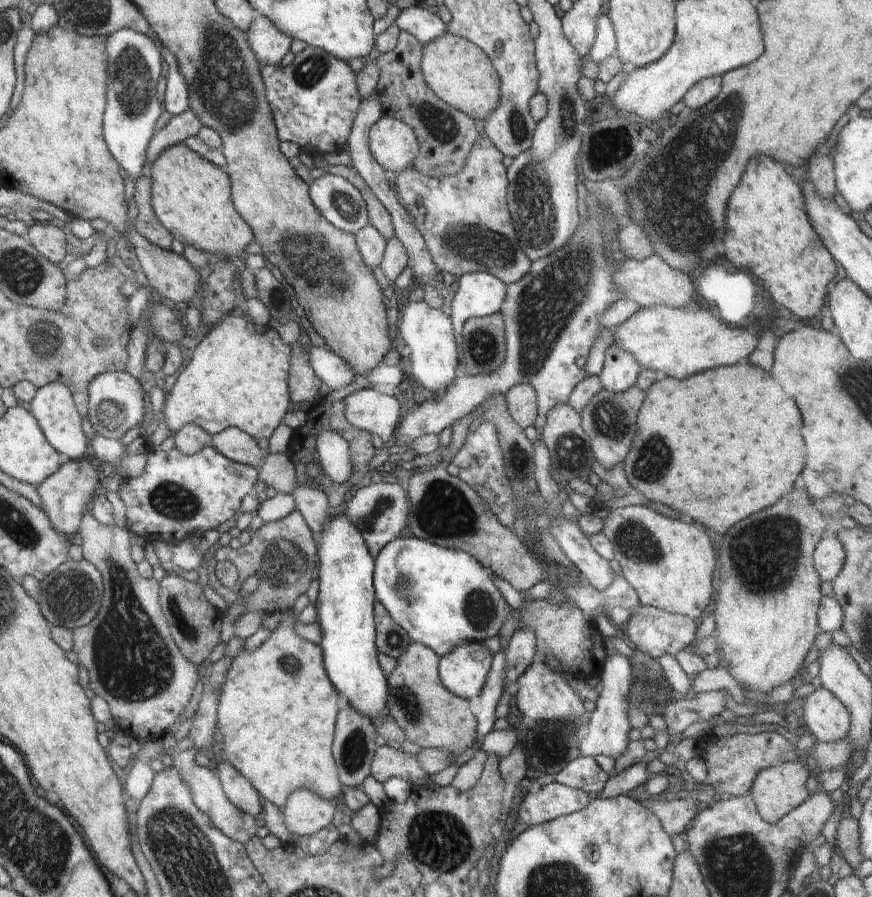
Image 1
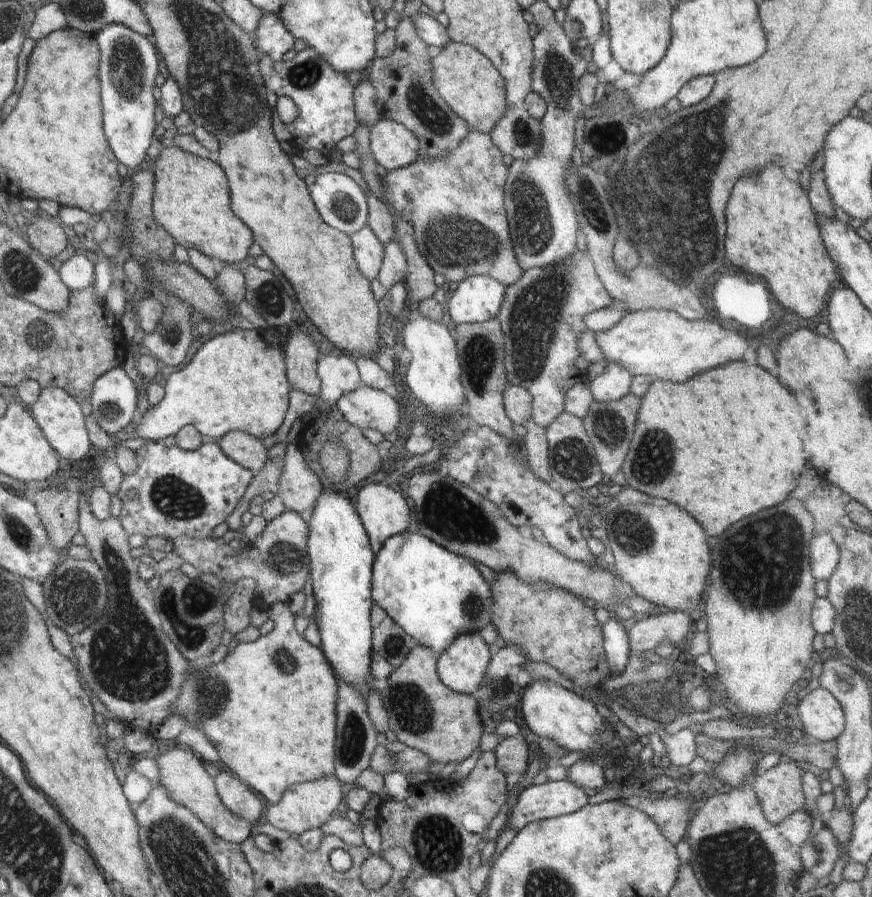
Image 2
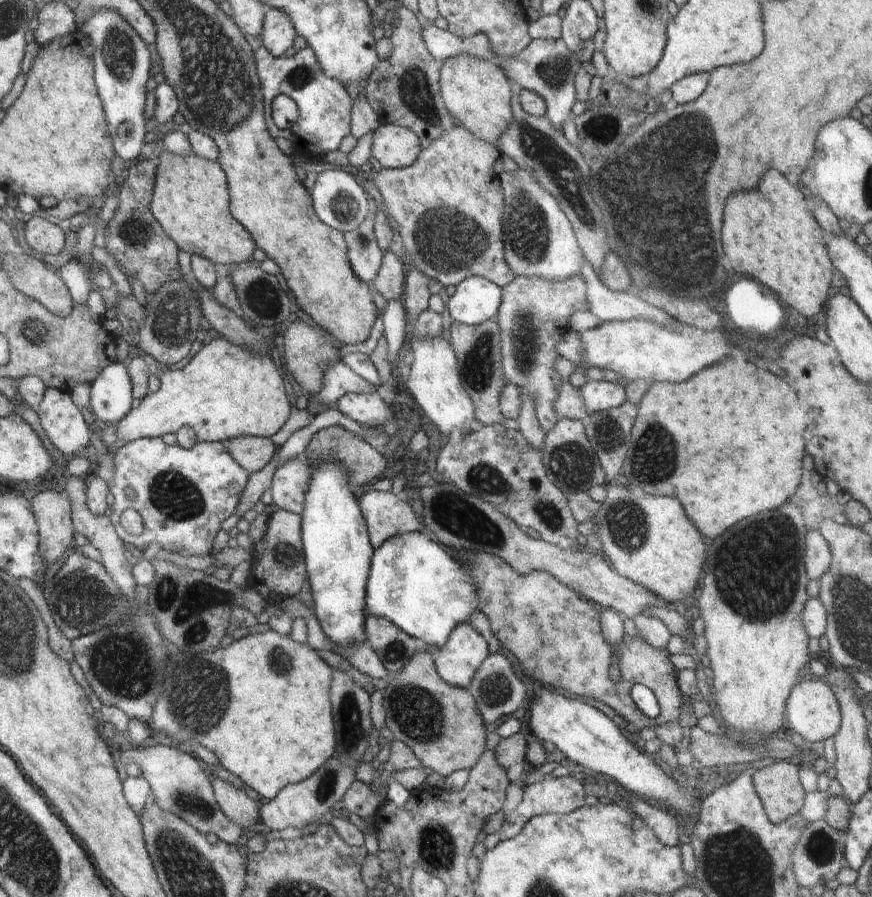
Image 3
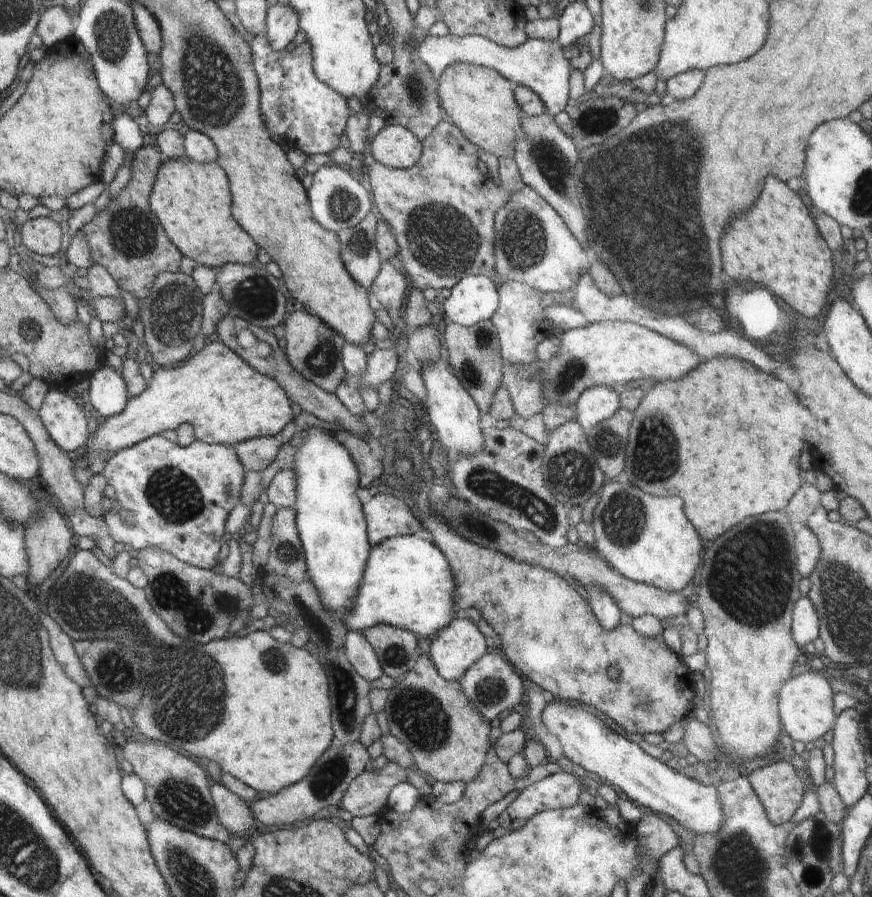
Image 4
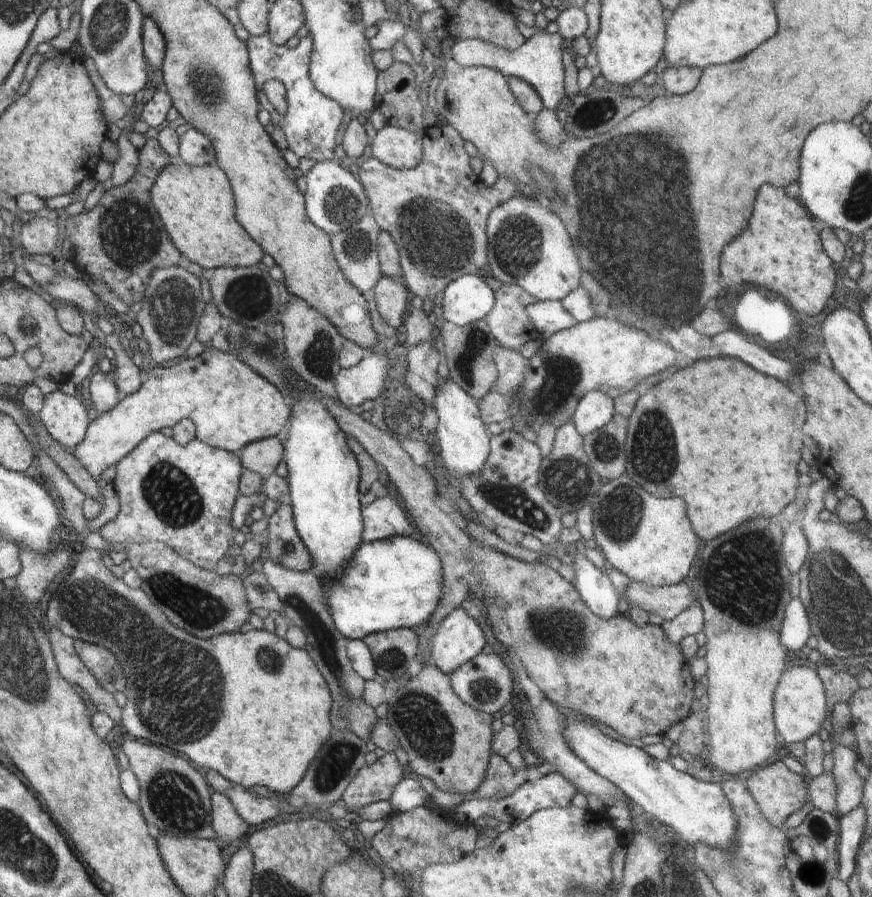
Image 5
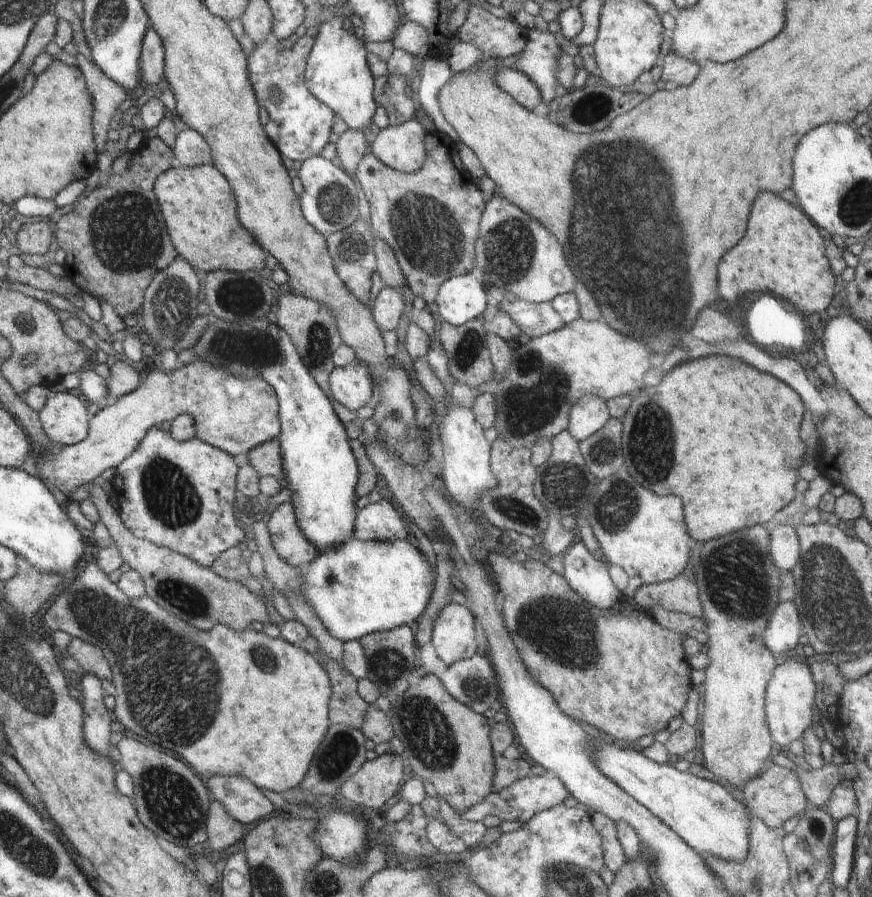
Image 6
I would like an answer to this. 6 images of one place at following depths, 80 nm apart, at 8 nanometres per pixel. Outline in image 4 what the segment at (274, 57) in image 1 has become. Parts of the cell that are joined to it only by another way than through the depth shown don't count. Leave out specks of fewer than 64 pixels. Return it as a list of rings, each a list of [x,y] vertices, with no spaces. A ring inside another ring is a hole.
[[[275,4],[267,10],[264,34],[270,46],[276,51],[283,51],[298,34],[299,16],[287,5]]]

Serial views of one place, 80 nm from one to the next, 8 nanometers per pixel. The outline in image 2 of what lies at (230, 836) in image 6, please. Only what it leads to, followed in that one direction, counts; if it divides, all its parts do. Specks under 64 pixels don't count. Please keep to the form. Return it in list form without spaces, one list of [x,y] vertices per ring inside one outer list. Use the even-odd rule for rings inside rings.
[[[220,771],[215,779],[219,797],[223,799],[224,806],[227,806],[228,810],[250,822],[262,822],[266,802],[245,785],[236,773]]]

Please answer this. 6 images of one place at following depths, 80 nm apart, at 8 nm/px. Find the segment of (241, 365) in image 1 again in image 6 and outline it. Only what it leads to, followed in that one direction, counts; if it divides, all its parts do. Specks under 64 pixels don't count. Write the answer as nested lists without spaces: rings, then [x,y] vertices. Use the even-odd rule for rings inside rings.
[[[196,359],[187,365],[182,365],[181,367],[176,366],[175,369],[172,369],[168,373],[163,372],[157,367],[146,370],[143,374],[142,382],[138,385],[136,390],[129,392],[127,395],[122,395],[121,397],[116,398],[112,403],[108,403],[106,406],[101,407],[99,412],[96,415],[93,415],[91,418],[91,432],[87,434],[87,437],[76,443],[75,445],[68,445],[67,447],[62,448],[58,453],[52,453],[50,451],[39,452],[36,455],[36,463],[38,464],[38,470],[40,474],[49,480],[50,483],[57,486],[60,491],[62,491],[66,496],[70,493],[74,493],[76,489],[80,488],[84,482],[89,483],[93,482],[95,478],[101,475],[104,470],[108,468],[114,468],[126,461],[128,456],[130,456],[140,444],[142,444],[143,437],[146,436],[152,427],[159,427],[162,422],[172,422],[176,417],[179,417],[183,414],[189,414],[195,422],[195,437],[197,439],[202,439],[204,442],[210,443],[212,446],[219,448],[220,450],[227,451],[228,454],[232,454],[233,457],[241,456],[245,457],[246,454],[254,449],[255,446],[262,445],[266,440],[272,440],[273,438],[278,438],[280,434],[280,419],[279,419],[279,397],[276,394],[275,387],[270,386],[263,378],[244,378],[239,377],[238,375],[233,375],[227,373],[224,368],[214,366],[212,363],[209,363],[204,359]]]

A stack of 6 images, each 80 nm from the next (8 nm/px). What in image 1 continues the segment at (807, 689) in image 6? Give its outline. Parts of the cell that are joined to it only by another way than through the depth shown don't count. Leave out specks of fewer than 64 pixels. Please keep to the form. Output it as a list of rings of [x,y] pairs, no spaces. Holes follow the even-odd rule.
[[[821,686],[805,699],[802,723],[818,742],[833,743],[847,736],[850,713],[835,694]]]

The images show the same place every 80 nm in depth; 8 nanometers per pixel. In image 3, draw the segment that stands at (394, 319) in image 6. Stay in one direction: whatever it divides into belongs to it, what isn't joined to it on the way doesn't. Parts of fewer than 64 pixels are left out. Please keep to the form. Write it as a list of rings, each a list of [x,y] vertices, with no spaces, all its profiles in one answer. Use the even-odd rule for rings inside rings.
[[[392,251],[383,253],[382,268],[372,285],[372,292],[380,292],[387,300],[401,298],[405,290],[407,264],[398,259]]]

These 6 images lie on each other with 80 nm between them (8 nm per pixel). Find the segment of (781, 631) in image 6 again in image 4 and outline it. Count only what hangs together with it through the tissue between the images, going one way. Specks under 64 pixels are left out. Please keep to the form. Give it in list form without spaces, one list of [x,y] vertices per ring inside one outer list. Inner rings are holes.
[[[800,597],[793,608],[792,615],[792,632],[794,635],[794,640],[804,648],[804,645],[808,642],[816,640],[819,636],[819,616],[812,604],[812,601],[808,597]]]

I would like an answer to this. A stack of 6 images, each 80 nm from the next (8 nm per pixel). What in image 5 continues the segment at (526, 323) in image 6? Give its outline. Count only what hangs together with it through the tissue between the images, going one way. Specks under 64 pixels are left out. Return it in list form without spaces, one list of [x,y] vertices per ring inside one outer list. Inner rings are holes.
[[[538,301],[528,305],[526,312],[536,330],[536,337],[547,338],[578,324],[560,301]]]

